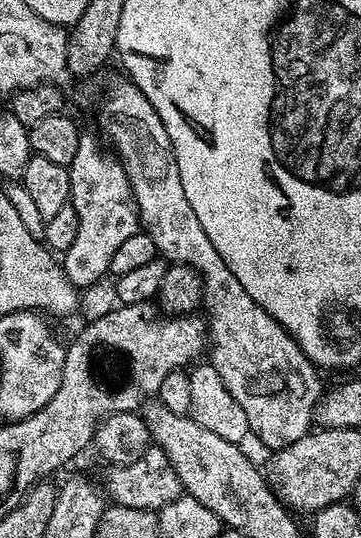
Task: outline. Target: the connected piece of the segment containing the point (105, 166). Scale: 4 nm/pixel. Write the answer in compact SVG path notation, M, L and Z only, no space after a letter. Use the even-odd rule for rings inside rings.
M80 135L77 154L67 170L71 191L69 205L77 214L77 234L67 252L62 253L61 263L69 282L73 282L77 290L106 277L111 270L113 248L121 246L121 242L126 242L141 231L139 211L131 197L131 187L123 165L104 147L100 137L95 136Z

